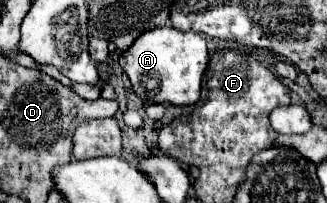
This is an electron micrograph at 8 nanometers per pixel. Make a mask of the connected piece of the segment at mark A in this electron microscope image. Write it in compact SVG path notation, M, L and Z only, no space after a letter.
M172 26L156 28L140 36L122 56L120 64L132 82L132 90L144 102L162 102L162 104L196 104L200 98L202 76L208 68L210 54L204 36L186 34Z

